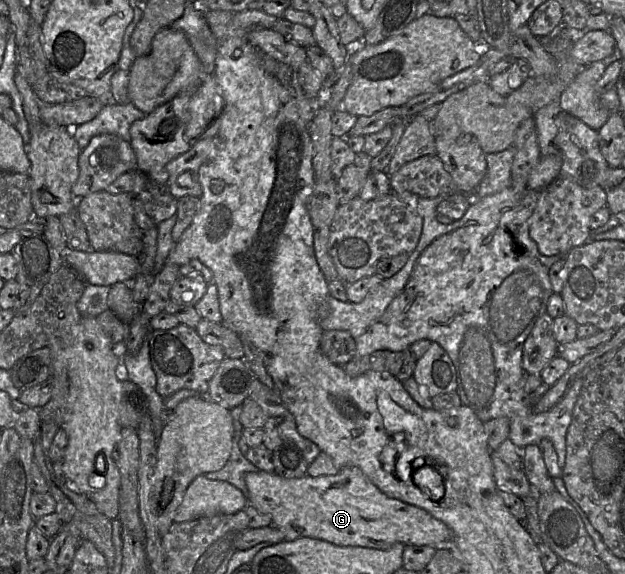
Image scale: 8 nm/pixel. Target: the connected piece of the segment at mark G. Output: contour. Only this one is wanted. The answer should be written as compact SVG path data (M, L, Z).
M355 466L344 467L335 475L304 475L300 478L283 478L275 472L259 470L247 473L245 483L249 492L249 505L253 505L260 513L269 515L273 526L283 532L286 541L309 537L338 546L361 546L381 550L387 550L396 543L437 547L452 541L452 531L444 522L422 508L386 496Z

